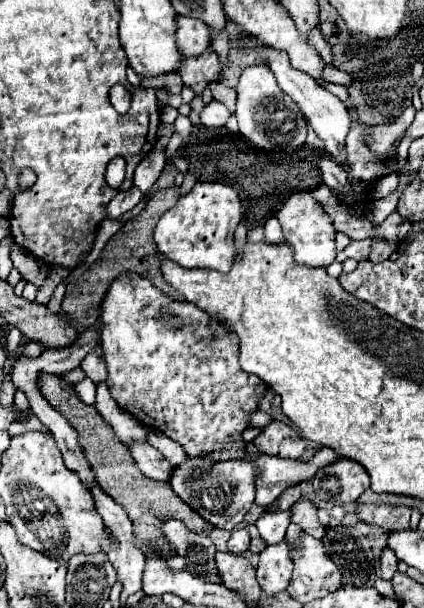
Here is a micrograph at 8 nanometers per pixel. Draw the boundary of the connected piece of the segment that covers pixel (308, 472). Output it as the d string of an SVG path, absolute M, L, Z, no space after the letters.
M319 449L309 463L301 463L295 459L279 459L271 455L251 455L247 453L243 461L255 463L261 467L261 477L257 479L257 495L255 503L261 507L271 505L287 487L293 487L301 481L311 479L317 469L331 465L337 461L337 455L331 449Z

